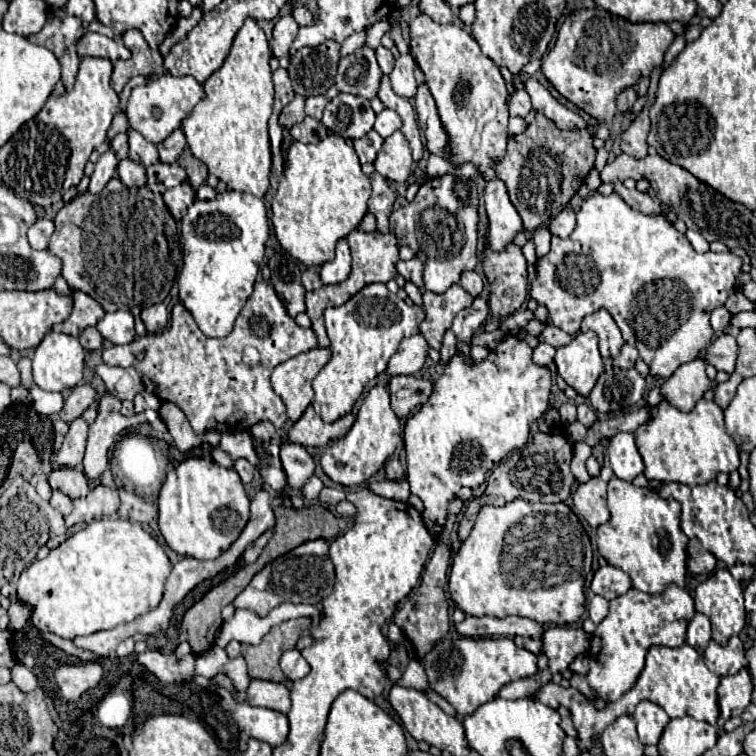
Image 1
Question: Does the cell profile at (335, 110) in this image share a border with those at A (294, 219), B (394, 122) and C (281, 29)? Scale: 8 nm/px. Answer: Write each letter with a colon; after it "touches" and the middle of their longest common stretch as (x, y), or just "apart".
A: touches (340, 136)
B: touches (374, 121)
C: apart

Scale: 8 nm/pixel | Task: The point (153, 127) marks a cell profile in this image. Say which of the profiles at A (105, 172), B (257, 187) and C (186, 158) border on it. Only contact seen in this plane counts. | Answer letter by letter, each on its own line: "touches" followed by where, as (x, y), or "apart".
A: apart
B: touches (194, 106)
C: apart

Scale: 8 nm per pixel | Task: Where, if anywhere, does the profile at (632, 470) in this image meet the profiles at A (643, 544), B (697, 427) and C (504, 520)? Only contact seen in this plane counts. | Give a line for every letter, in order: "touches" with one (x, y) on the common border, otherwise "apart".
A: touches (622, 479)
B: touches (639, 452)
C: apart

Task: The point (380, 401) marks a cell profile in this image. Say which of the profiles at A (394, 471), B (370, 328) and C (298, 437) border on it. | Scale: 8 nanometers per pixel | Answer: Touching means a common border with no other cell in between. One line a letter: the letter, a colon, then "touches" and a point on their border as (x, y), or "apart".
A: touches (386, 460)
B: touches (361, 397)
C: touches (346, 432)

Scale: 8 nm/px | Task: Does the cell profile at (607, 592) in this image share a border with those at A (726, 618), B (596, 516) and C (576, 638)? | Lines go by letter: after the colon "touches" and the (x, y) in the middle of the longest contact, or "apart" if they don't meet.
A: apart
B: apart
C: apart

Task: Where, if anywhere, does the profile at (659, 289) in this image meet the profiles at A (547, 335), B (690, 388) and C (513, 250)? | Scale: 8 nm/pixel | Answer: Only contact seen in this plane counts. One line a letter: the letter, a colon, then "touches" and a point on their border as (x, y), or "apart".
A: touches (560, 328)
B: touches (679, 367)
C: touches (529, 286)

